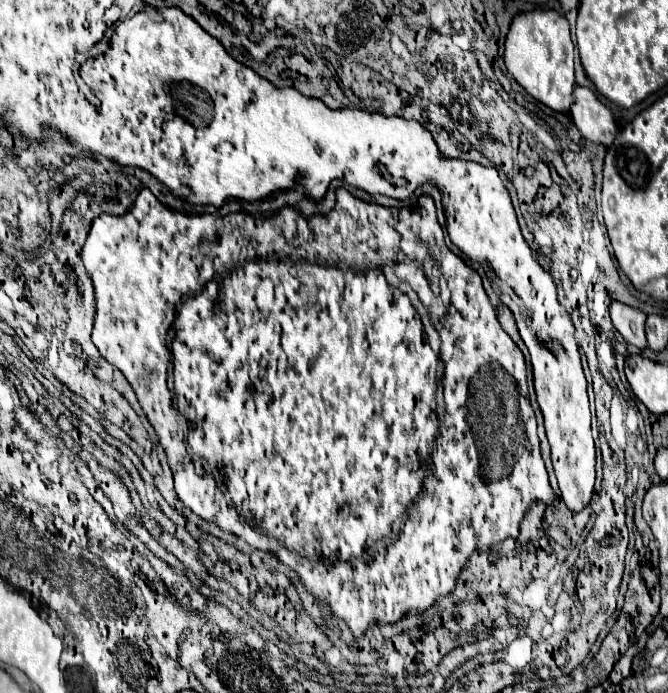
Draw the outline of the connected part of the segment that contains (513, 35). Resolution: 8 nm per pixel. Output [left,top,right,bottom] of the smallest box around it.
[504,9,576,113]

